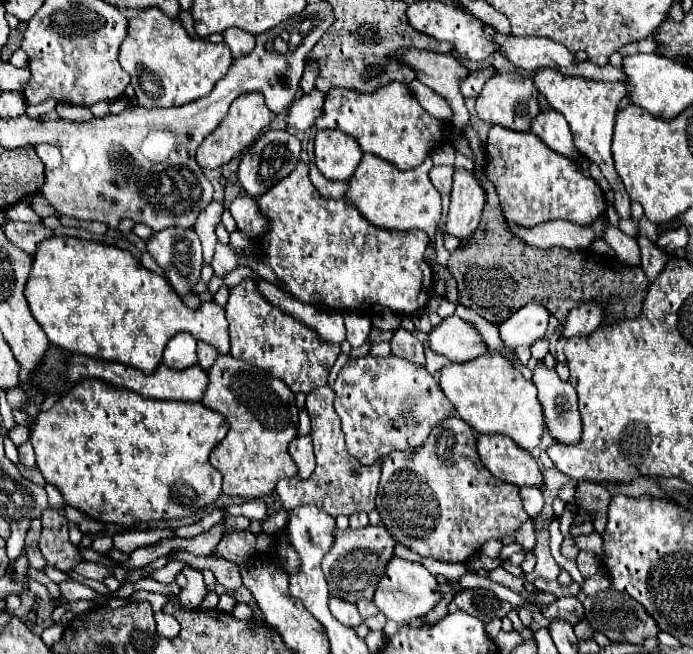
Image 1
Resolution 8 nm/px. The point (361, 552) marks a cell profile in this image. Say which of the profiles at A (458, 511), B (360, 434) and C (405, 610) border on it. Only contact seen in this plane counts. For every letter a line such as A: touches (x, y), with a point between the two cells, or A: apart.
A: touches (389, 532)
B: apart
C: touches (381, 578)

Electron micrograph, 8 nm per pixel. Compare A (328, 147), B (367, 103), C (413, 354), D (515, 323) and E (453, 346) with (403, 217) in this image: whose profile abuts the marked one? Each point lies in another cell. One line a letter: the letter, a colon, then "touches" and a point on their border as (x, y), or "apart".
A: touches (355, 167)
B: touches (394, 164)
C: apart
D: apart
E: apart

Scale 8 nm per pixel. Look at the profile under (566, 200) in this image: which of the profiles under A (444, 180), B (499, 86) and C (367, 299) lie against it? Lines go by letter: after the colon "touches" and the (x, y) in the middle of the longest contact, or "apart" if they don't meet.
A: apart
B: touches (510, 129)
C: apart

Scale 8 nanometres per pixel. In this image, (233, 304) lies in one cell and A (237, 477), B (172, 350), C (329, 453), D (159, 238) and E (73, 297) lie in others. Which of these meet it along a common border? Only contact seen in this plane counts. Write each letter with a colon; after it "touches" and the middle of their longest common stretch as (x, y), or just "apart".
A: touches (265, 370)
B: apart
C: touches (317, 387)
D: apart
E: touches (228, 330)

